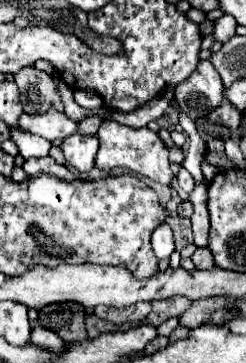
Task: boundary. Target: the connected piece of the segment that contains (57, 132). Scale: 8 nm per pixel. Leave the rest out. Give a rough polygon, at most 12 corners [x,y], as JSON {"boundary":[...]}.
{"boundary":[[60,111],[24,113],[18,127],[48,141],[78,131],[76,121]]}

